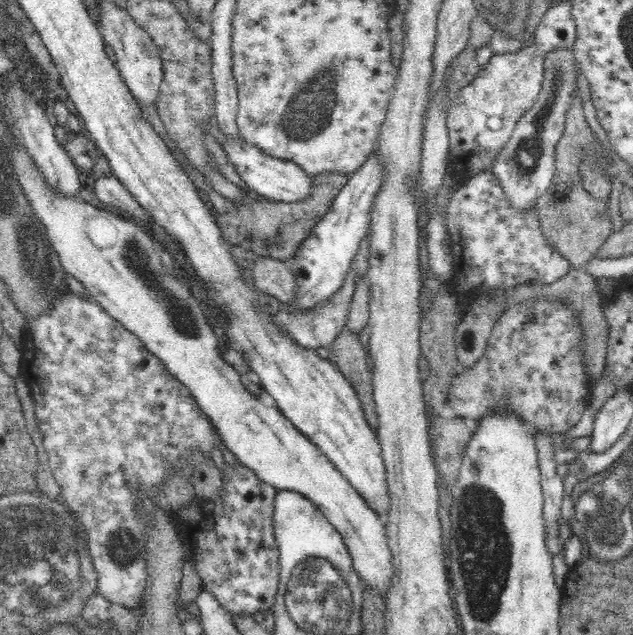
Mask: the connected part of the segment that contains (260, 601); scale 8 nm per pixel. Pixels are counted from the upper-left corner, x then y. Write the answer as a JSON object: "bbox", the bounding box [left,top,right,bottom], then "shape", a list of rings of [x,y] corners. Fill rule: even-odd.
{"bbox":[173,462,280,615],"shape":[[[242,462],[226,465],[223,496],[217,500],[194,497],[186,508],[173,517],[179,531],[185,558],[193,561],[195,571],[203,579],[203,588],[215,595],[219,605],[232,615],[263,613],[272,608],[280,581],[279,551],[273,523],[274,502],[278,490],[259,480],[259,477]]]}

